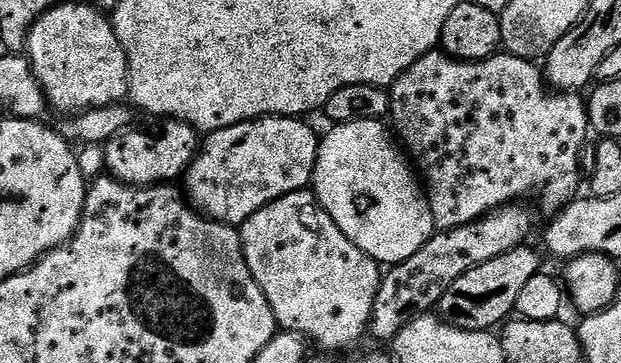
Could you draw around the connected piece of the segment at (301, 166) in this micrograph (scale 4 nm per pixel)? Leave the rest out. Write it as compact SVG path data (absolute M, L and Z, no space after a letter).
M262 116L234 126L226 126L203 137L202 147L192 159L192 164L182 177L182 185L188 191L187 203L201 216L217 220L219 224L239 226L247 222L255 212L270 202L291 192L305 191L312 183L321 137L316 136L309 121L295 116Z

